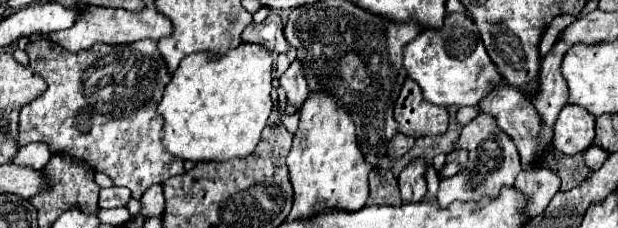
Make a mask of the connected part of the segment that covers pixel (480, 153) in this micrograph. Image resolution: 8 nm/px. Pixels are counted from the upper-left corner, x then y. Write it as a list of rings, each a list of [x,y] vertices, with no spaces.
[[[479,114],[463,128],[457,148],[467,148],[469,160],[465,164],[465,170],[461,170],[461,174],[455,174],[451,178],[441,180],[441,186],[437,192],[437,202],[441,208],[449,206],[455,200],[479,202],[481,198],[497,198],[501,188],[513,186],[517,174],[521,172],[517,146],[503,130],[497,128],[495,120],[489,114]]]

